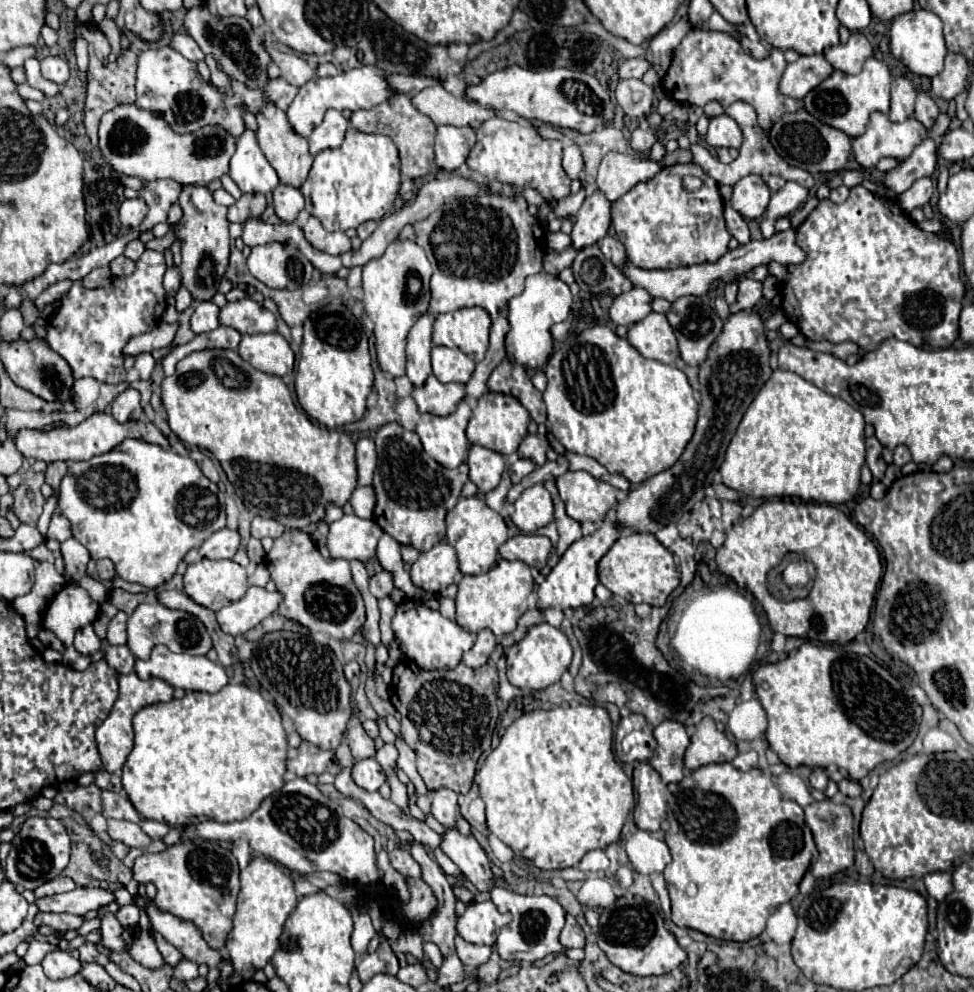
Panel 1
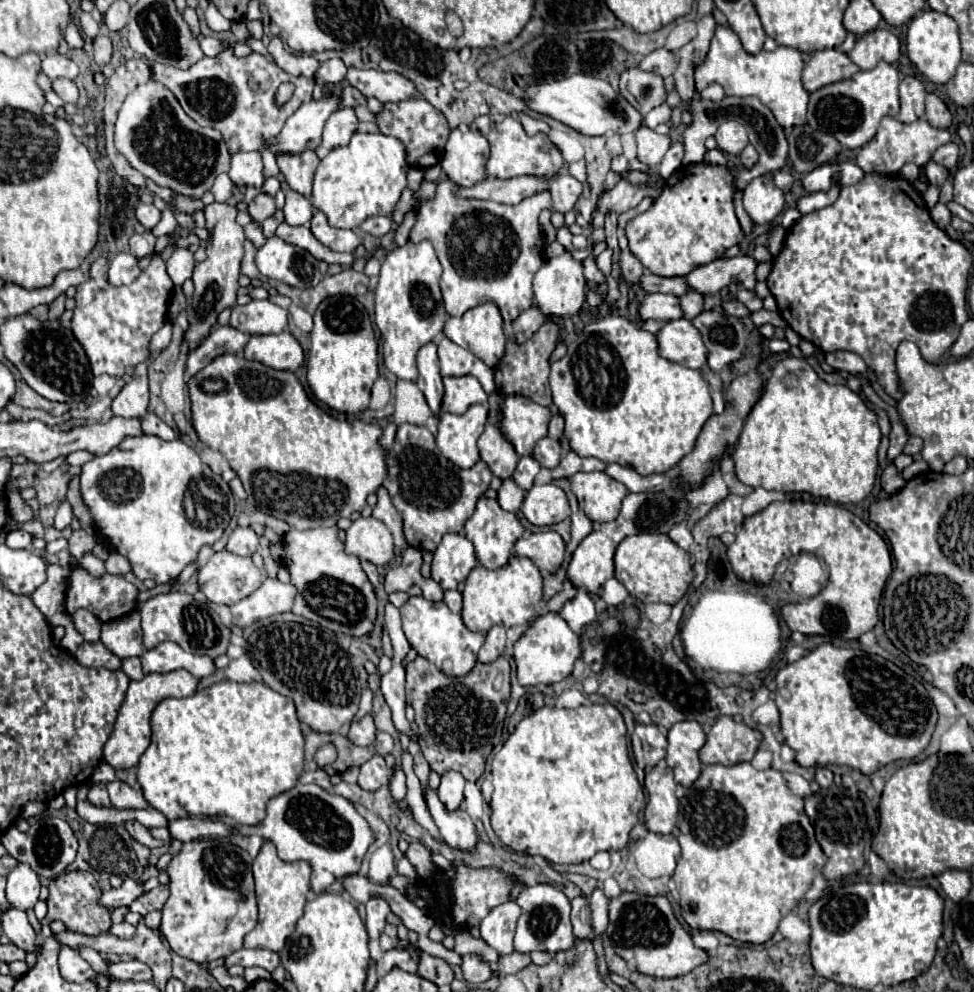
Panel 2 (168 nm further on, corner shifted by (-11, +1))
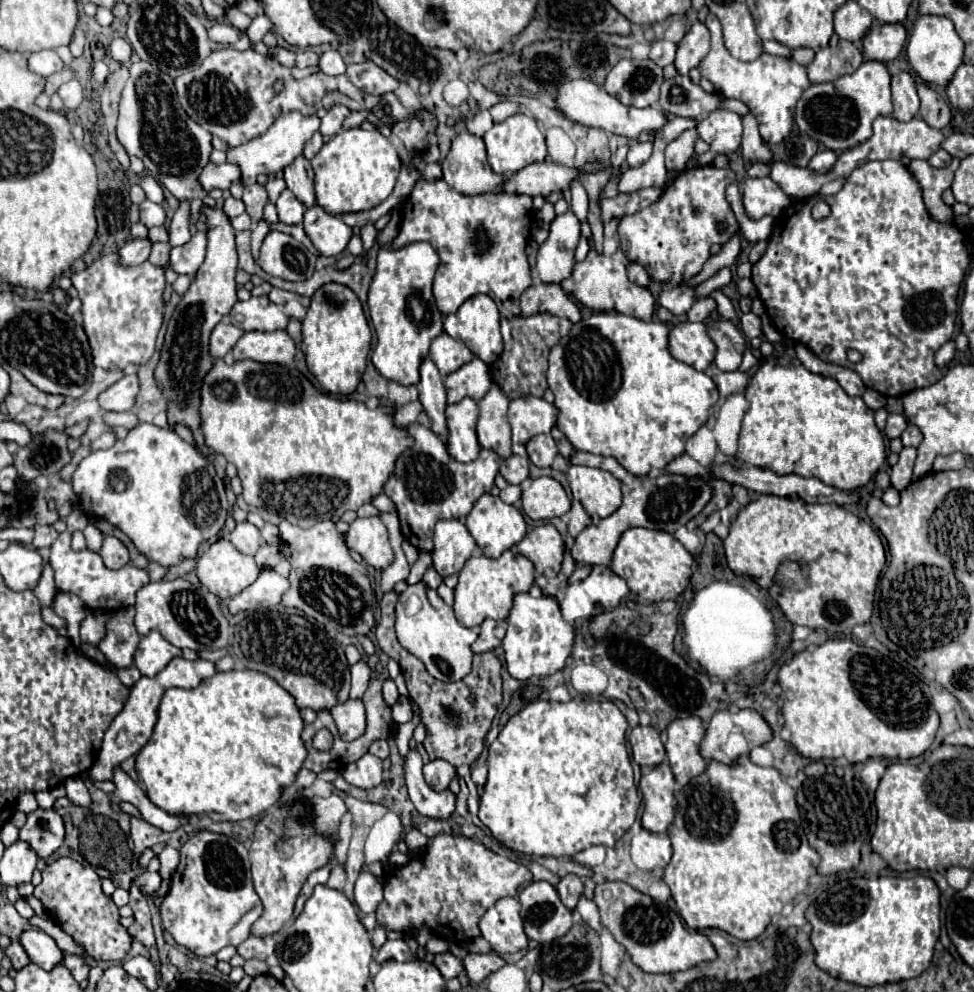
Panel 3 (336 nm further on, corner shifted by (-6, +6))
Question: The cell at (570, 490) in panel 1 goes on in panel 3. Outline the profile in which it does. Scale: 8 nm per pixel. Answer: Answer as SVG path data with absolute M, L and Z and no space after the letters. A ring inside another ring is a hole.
M570 465L568 485L588 515L608 517L622 503L622 483L604 469Z

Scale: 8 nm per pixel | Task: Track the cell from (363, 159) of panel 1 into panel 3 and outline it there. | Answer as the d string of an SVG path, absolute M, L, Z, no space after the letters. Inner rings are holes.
M348 129L334 135L312 159L316 203L330 215L368 211L380 205L394 189L402 161L380 131Z

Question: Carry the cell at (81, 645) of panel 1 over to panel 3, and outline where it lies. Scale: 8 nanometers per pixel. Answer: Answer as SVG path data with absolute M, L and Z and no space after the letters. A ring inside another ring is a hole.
M56 593L54 601L52 601L52 609L56 611L56 615L60 615L62 619L66 619L66 629L68 629L68 639L72 641L74 647L80 647L80 637L78 637L78 627L82 623L82 619L86 617L86 607L84 603L74 595L74 593Z

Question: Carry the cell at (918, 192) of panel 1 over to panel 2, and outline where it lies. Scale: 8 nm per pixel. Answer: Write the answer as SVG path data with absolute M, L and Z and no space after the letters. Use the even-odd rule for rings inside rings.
M927 162L927 164L925 164L925 176L927 176L927 182L929 182L931 186L941 188L943 182L947 180L947 174L949 174L949 170L943 168L941 164L935 164L935 162Z

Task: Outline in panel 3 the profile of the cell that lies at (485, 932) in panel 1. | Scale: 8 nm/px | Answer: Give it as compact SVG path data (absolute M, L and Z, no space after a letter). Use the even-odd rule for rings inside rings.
M504 897L490 907L480 921L482 937L498 955L516 953L528 947L524 923L520 917L520 903L514 897Z

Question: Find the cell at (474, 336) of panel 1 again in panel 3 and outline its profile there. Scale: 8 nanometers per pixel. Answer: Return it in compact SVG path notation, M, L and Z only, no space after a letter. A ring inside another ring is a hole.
M474 295L468 301L460 305L456 313L445 317L443 330L455 339L460 339L466 343L466 347L480 357L484 363L494 363L496 357L500 357L504 345L502 345L502 335L500 335L500 313L496 303L488 295ZM454 325L454 327L452 327Z

